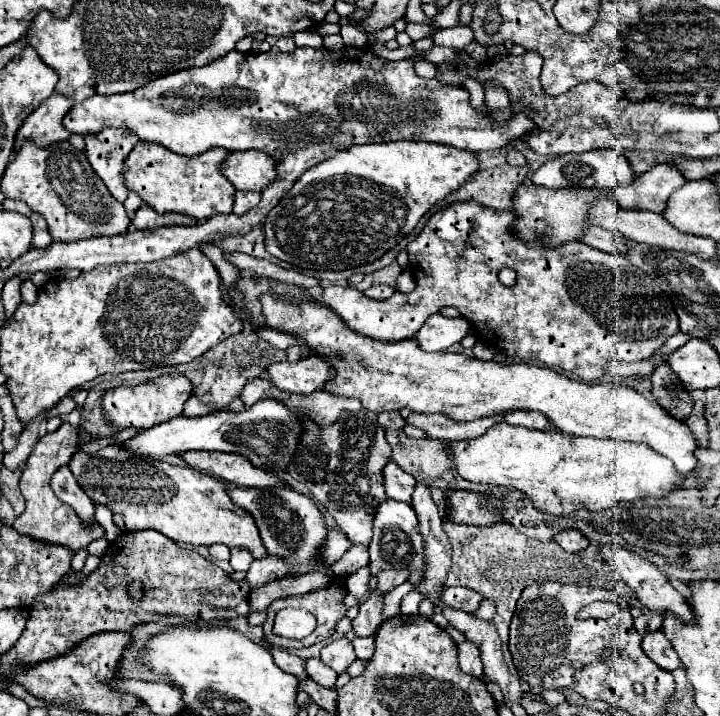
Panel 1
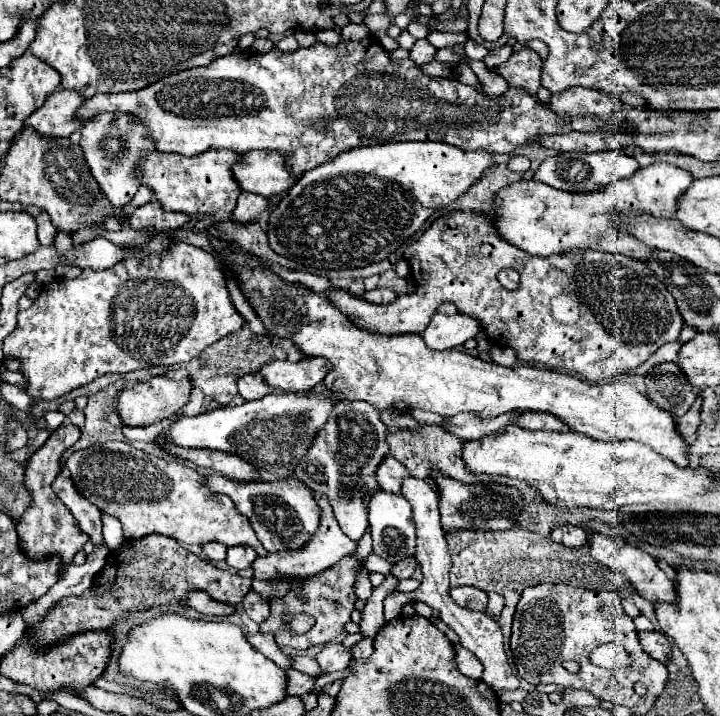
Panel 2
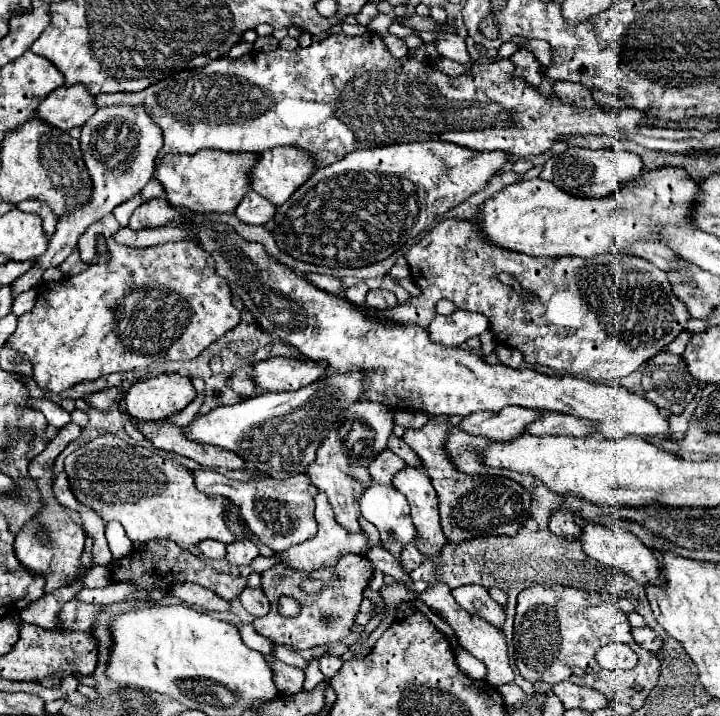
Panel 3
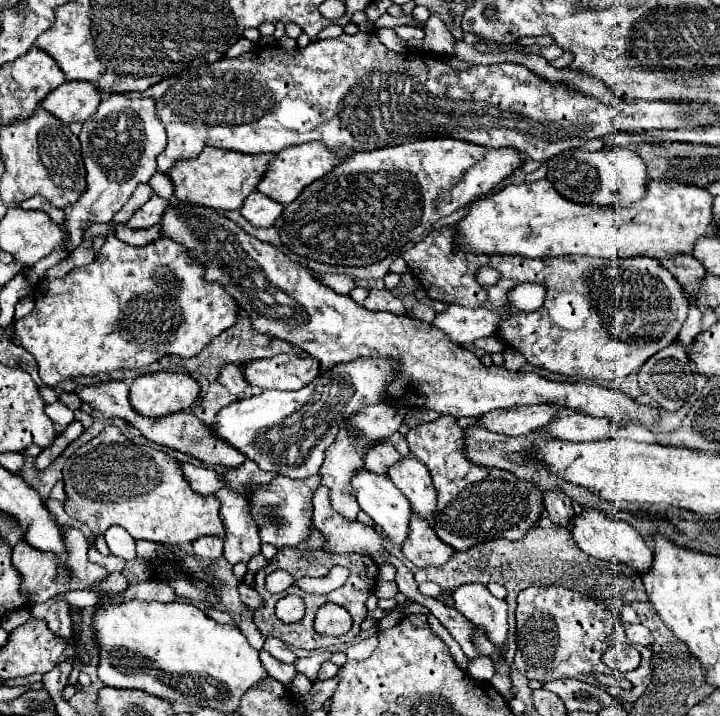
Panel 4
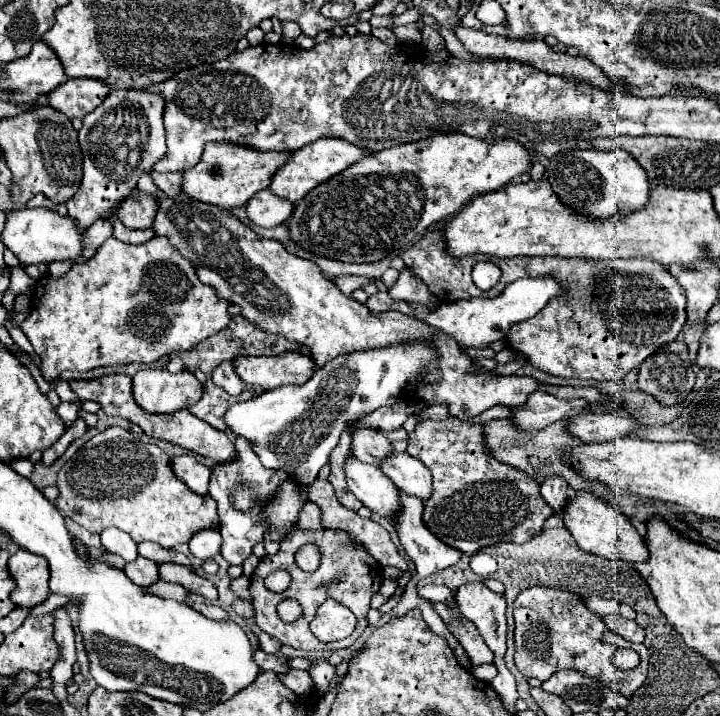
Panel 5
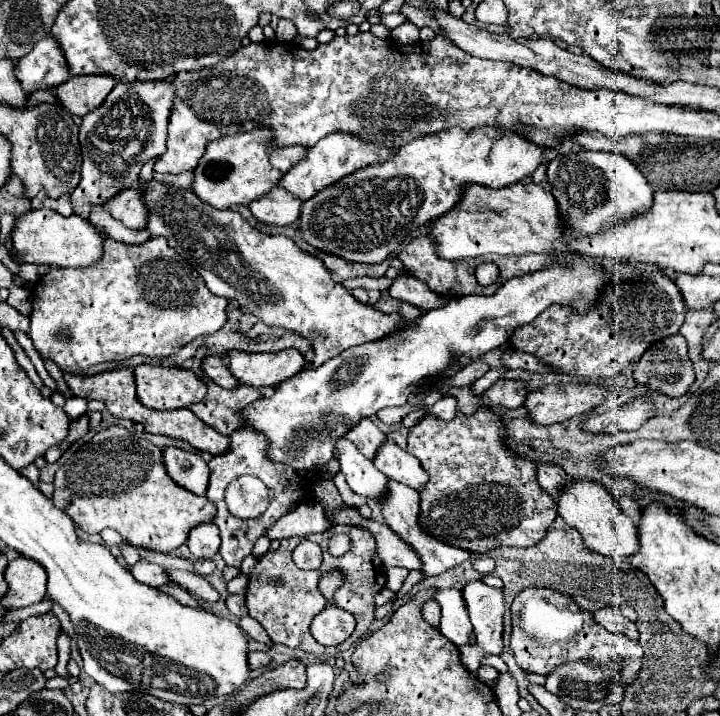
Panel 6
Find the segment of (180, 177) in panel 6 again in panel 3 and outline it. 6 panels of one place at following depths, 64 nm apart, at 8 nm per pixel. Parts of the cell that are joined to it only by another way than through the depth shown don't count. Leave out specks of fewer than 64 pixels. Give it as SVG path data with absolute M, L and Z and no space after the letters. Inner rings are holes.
M150 180L140 194L142 194L144 200L152 200L156 196L162 196L164 198L164 188L160 188L160 184L156 184L156 180Z

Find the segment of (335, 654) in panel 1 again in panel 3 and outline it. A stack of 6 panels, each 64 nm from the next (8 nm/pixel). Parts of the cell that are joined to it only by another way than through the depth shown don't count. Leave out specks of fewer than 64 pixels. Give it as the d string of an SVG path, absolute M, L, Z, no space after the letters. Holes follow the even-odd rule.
M322 656L320 658L320 670L324 676L334 676L342 668L342 660L338 656Z

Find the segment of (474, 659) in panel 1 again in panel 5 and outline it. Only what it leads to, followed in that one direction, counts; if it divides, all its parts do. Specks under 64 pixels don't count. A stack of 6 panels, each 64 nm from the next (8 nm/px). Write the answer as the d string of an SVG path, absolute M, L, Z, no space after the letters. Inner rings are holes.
M483 664L482 666L472 667L471 669L471 674L484 682L491 682L497 673L498 670L494 664Z

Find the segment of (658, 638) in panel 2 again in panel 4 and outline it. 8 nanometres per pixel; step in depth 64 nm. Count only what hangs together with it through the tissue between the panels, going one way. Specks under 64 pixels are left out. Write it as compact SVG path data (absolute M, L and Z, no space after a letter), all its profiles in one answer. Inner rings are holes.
M622 622L622 628L626 632L626 640L632 644L642 644L642 646L650 646L652 644L652 634L646 626L642 624L630 624L630 622Z

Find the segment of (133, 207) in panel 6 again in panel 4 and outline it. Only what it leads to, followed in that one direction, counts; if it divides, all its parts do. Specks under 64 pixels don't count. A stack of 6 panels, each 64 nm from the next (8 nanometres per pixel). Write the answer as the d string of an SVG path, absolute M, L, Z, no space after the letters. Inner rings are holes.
M152 196L144 206L140 206L132 216L130 220L126 222L128 228L150 228L150 226L156 226L160 222L160 216L162 212L166 210L170 202L160 198L160 196Z

